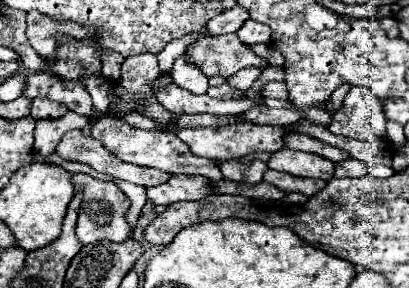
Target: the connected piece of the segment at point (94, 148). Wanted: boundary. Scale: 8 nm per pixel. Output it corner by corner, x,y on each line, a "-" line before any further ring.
82,130
66,132
56,148
56,154
64,160
88,164
98,172
104,172
114,178
128,180
140,186
162,184
164,180
170,178
170,174
166,172
160,172
154,168
142,168
142,166
118,160
118,156
114,156
108,148
104,148
104,144
100,144
100,140
86,136

